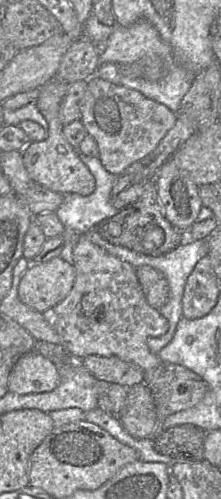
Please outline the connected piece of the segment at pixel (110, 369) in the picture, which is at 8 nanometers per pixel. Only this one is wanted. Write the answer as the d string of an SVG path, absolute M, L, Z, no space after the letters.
M90 355L80 359L80 362L99 381L120 384L126 388L145 382L145 373L139 366L118 357Z

